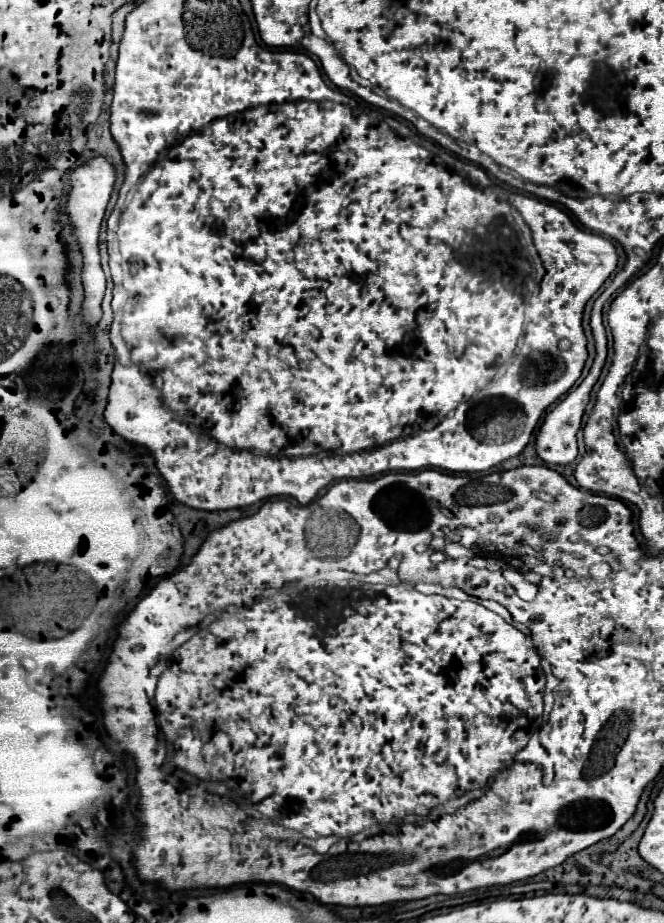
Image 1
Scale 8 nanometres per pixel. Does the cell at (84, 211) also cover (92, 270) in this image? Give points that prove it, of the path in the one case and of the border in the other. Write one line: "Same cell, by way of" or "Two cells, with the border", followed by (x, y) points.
Same cell, by way of (89, 241)

